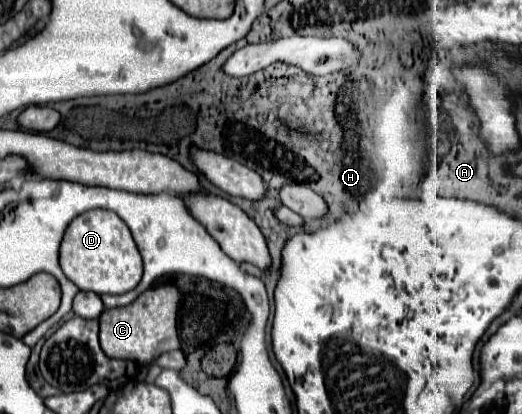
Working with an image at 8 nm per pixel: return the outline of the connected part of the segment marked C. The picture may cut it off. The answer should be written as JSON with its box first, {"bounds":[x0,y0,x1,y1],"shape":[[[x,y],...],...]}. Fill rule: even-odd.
{"bounds":[99,285,181,365],"shape":[[[161,285],[155,289],[147,289],[139,299],[135,299],[129,307],[105,309],[99,317],[101,323],[101,349],[111,359],[137,361],[141,365],[153,363],[159,355],[175,351],[181,347],[177,335],[177,311],[179,311],[181,293],[175,285]]]}

